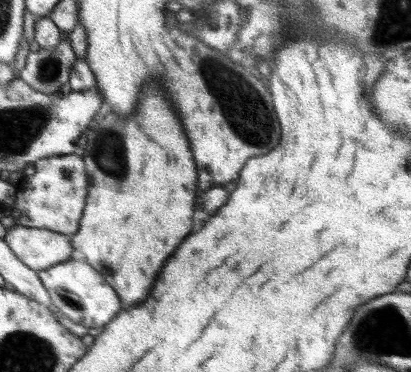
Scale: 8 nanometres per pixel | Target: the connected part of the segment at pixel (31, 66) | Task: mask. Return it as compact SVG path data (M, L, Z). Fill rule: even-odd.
M62 32L61 41L51 49L29 52L19 78L34 90L44 94L54 94L69 81L69 74L77 59L69 41L68 32Z

